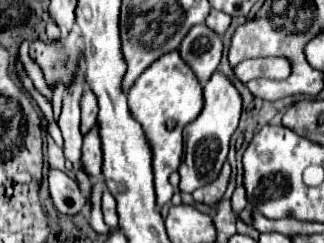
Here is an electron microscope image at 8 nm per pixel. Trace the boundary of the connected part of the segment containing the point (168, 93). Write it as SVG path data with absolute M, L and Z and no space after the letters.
M179 52L167 54L167 58L159 58L147 74L141 74L129 89L127 104L131 116L143 126L145 138L151 146L153 154L153 174L155 174L155 192L157 192L157 206L163 206L171 200L173 188L169 184L169 174L179 168L179 160L183 154L183 138L181 132L185 124L199 116L203 108L203 86L193 76L193 72L183 64Z

